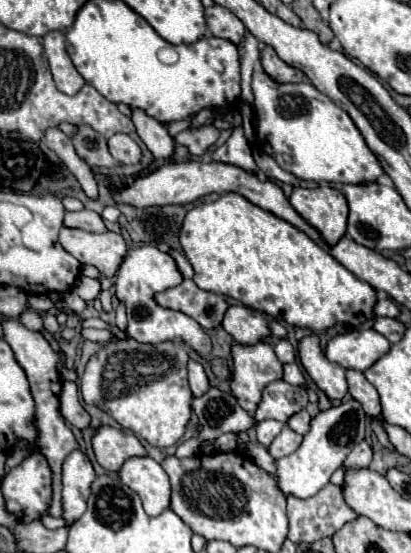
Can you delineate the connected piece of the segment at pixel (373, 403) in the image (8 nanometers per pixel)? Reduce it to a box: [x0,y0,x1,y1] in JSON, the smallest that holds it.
[347,370,385,426]

